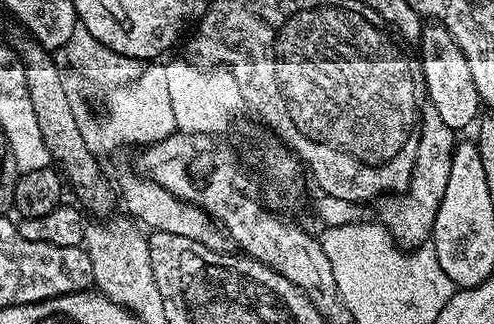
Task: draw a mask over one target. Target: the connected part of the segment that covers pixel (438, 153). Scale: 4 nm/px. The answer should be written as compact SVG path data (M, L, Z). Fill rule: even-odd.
M430 102L424 103L419 122L417 162L413 166L411 184L406 192L388 194L377 204L379 207L378 223L389 230L389 234L400 248L414 250L424 247L432 239L434 219L437 218L438 207L441 206L442 195L445 194L450 160L453 158L456 143L456 129L445 126L441 114L437 114L435 107Z

